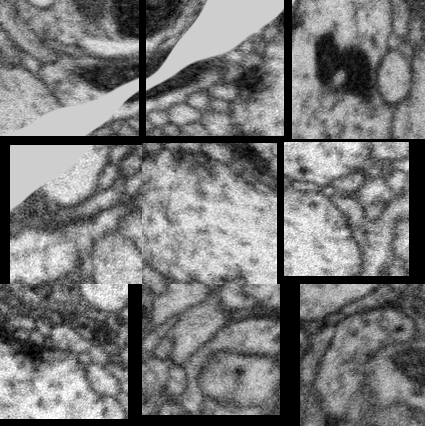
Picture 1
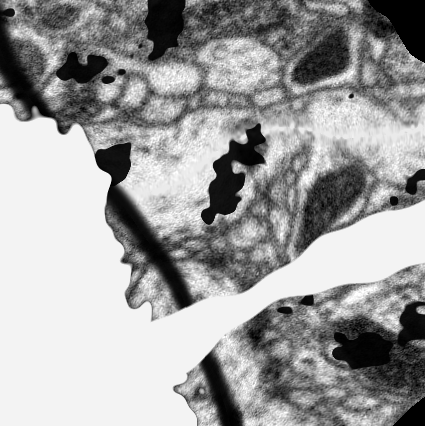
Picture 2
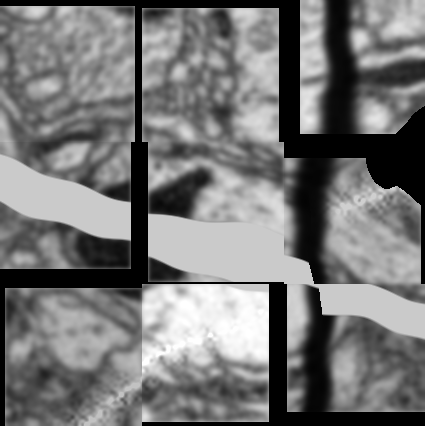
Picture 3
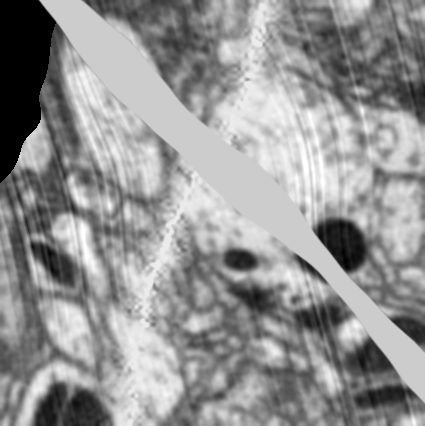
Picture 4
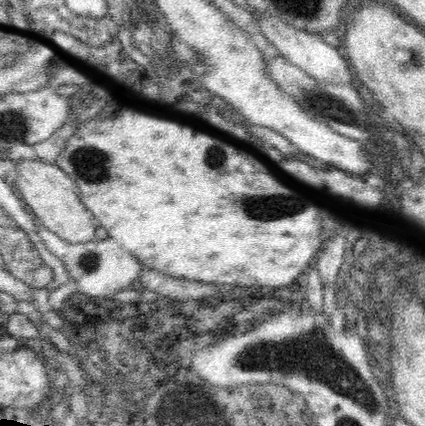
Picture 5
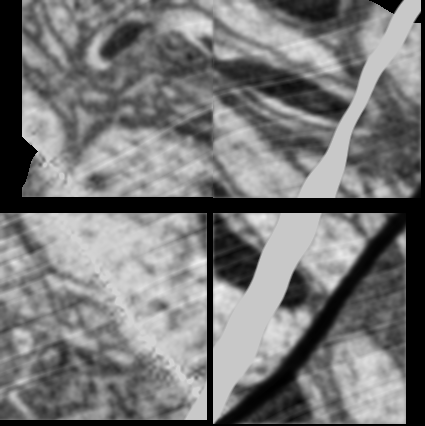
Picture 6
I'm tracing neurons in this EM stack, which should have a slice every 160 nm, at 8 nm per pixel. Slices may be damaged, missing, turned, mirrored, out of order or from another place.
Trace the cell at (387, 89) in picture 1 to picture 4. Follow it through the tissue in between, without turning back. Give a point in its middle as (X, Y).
(70, 327)

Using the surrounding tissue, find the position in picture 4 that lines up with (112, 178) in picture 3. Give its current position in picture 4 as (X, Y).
(315, 279)

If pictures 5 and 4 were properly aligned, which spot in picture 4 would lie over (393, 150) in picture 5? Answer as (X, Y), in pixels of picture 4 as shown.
(53, 239)

